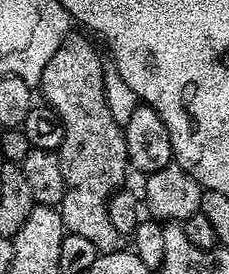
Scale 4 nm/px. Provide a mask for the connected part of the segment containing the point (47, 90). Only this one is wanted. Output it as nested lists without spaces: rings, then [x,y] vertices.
[[[73,34],[49,59],[39,85],[40,99],[63,118],[65,127],[65,143],[59,152],[65,183],[65,197],[59,211],[65,230],[87,238],[101,254],[120,252],[126,247],[126,237],[111,226],[109,200],[122,191],[121,183],[131,172],[124,127],[111,118],[105,97],[106,71],[100,54],[83,37]]]

